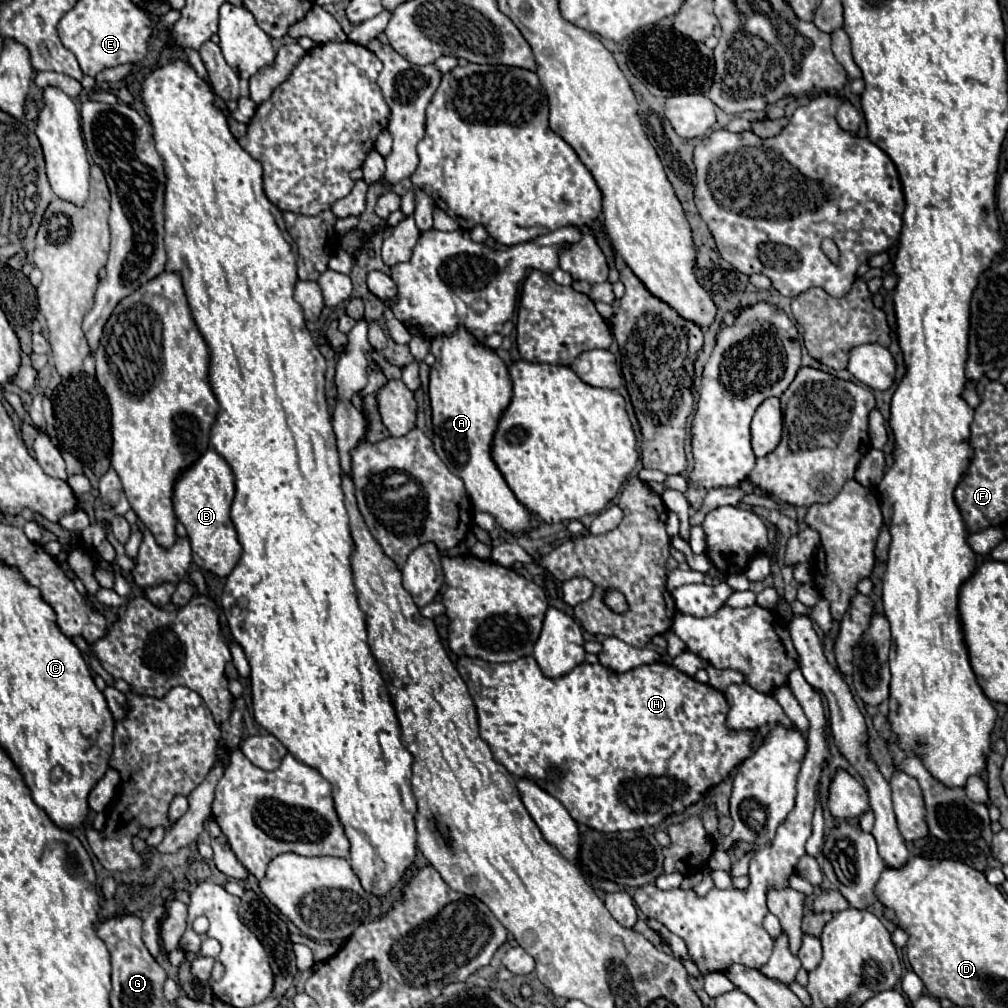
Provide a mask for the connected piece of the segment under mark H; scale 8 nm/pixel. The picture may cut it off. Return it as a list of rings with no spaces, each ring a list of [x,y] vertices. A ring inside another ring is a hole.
[[[461,657],[457,661],[457,671],[463,677],[463,681],[467,683],[469,693],[471,693],[471,697],[475,701],[477,715],[481,719],[481,737],[491,747],[493,757],[501,765],[505,765],[507,771],[513,777],[531,779],[543,791],[547,791],[555,799],[559,799],[565,805],[565,809],[569,811],[569,815],[577,823],[593,827],[597,831],[613,833],[613,831],[631,831],[631,829],[657,827],[659,823],[663,823],[665,817],[669,817],[673,813],[683,813],[689,805],[693,805],[699,799],[703,799],[709,787],[725,781],[729,777],[729,773],[739,763],[743,763],[747,757],[751,757],[751,753],[755,753],[755,749],[751,745],[753,737],[755,737],[755,729],[733,731],[733,729],[727,727],[725,719],[727,719],[727,713],[729,713],[729,701],[725,699],[725,695],[721,691],[713,689],[711,685],[695,681],[693,677],[681,673],[679,669],[675,669],[673,665],[667,665],[667,663],[641,665],[641,667],[629,669],[625,673],[611,671],[611,669],[603,667],[601,663],[593,663],[593,665],[591,663],[581,663],[573,671],[569,671],[567,675],[551,679],[551,677],[545,677],[541,673],[541,669],[539,669],[539,665],[537,665],[537,661],[533,657],[521,657],[519,661],[513,661],[513,663],[487,663],[487,661],[473,659],[473,657]]]

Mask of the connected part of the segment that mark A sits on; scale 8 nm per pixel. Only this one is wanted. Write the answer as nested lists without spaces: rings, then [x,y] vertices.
[[[463,327],[455,329],[449,335],[433,337],[431,353],[437,359],[435,365],[431,367],[431,381],[429,381],[429,397],[431,397],[431,407],[433,407],[433,433],[435,433],[433,443],[435,443],[437,455],[457,477],[463,479],[475,511],[491,513],[495,517],[495,521],[507,531],[525,531],[531,521],[531,515],[515,499],[513,491],[507,487],[503,475],[499,473],[497,465],[493,463],[493,459],[489,455],[491,437],[497,427],[497,421],[499,421],[503,409],[511,401],[511,377],[509,377],[509,371],[507,371],[503,359],[493,349],[483,345],[477,337],[471,337],[471,333]]]

